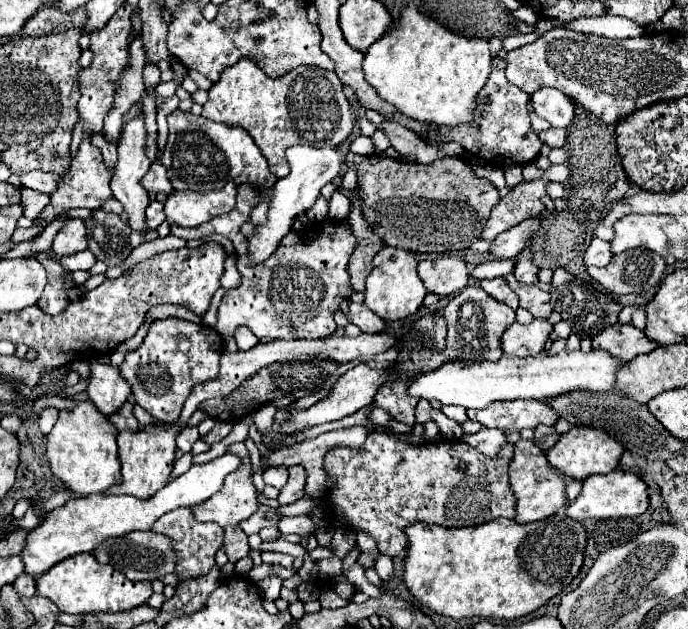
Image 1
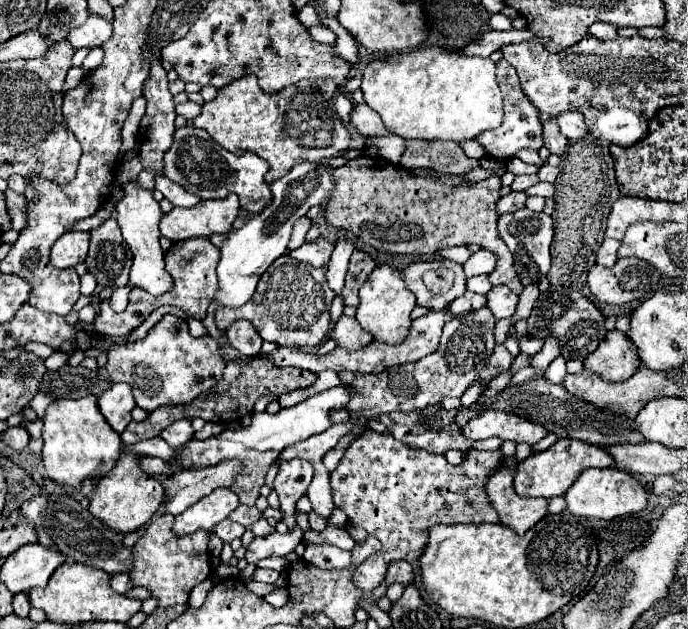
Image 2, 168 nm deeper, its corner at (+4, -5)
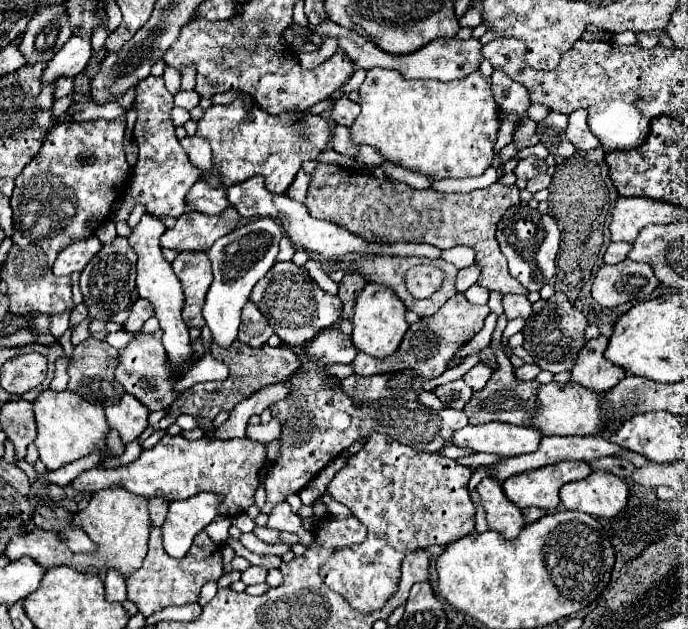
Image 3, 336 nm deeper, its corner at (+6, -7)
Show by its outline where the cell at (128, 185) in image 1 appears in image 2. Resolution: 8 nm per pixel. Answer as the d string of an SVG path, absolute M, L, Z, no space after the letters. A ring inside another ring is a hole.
M129 180L121 188L123 188L123 198L117 202L115 218L119 222L119 228L123 232L127 246L133 252L133 266L131 266L129 282L133 286L141 286L143 290L147 290L153 296L159 296L159 294L171 290L171 286L173 286L173 280L165 270L163 250L159 246L159 220L161 220L163 212L159 210L159 202L153 198L153 192L141 188L137 180Z

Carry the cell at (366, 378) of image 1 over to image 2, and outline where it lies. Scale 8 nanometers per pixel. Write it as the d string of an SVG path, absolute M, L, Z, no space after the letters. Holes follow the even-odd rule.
M337 386L329 388L321 394L315 394L307 398L305 402L293 406L293 408L281 408L277 414L267 414L267 412L255 412L253 422L247 428L225 428L221 434L211 436L207 440L189 440L185 446L179 446L177 456L173 458L175 462L183 464L185 468L203 468L217 464L227 458L241 460L245 464L245 472L237 476L235 484L231 490L239 496L239 502L245 506L253 506L255 500L259 498L259 488L265 482L265 474L273 460L281 454L283 448L297 444L313 434L319 434L327 430L331 422L331 412L333 410L347 410L347 402L355 396L355 390L351 386Z

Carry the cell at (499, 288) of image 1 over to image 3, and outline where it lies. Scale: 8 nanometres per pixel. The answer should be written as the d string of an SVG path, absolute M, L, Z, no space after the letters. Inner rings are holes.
M505 294L503 296L503 310L509 320L513 318L527 318L531 312L531 304L527 296L517 296L517 294Z

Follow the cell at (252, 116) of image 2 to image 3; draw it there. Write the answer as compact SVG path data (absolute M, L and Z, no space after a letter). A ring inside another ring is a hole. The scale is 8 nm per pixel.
M237 98L229 106L211 106L209 110L205 110L203 118L197 122L197 136L203 136L205 140L209 140L211 152L213 152L213 170L219 172L221 184L233 186L233 184L245 182L253 176L263 176L269 192L285 194L287 188L291 186L295 174L299 172L301 164L305 160L315 160L327 148L327 144L331 140L331 130L323 116L313 116L313 114L299 112L299 110L271 116L265 110L261 110L259 106L245 110L243 100Z

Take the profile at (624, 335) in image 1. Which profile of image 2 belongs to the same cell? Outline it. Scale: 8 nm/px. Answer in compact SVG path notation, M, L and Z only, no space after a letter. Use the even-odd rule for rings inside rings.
M611 330L583 364L587 370L597 372L607 382L623 382L641 366L641 360L631 338L619 330Z

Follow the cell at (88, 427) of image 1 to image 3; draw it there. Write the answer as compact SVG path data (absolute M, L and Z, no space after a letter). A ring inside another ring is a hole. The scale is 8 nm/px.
M43 390L33 400L33 412L35 412L35 422L37 422L35 446L39 450L41 462L49 470L57 470L69 464L71 460L79 460L91 452L105 450L103 438L105 438L105 432L109 432L109 426L105 422L103 408L85 402L75 392Z

